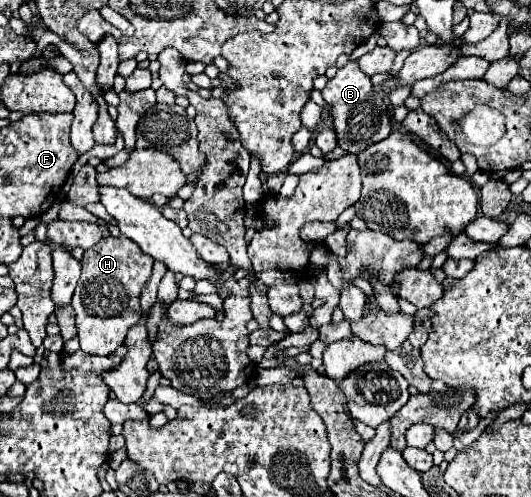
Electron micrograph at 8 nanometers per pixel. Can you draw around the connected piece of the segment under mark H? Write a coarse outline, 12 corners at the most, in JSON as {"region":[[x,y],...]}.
{"region":[[125,235],[85,251],[71,301],[81,349],[115,353],[153,259]]}

